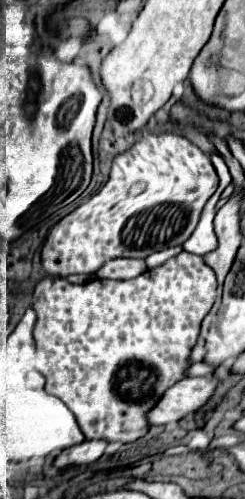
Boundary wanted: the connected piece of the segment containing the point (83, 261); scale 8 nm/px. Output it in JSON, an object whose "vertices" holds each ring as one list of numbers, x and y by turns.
{"vertices":[[172,133,156,135,152,141,142,137,128,151,120,153,110,169,108,181,102,189,92,195,86,203,76,207,72,213,62,217,48,233,42,247,40,259,42,269,50,277,66,277,72,273,94,275,106,261,118,257,138,257,144,259,160,249,182,245,198,225,202,207,218,185,218,175,206,155,192,145,188,139]]}

